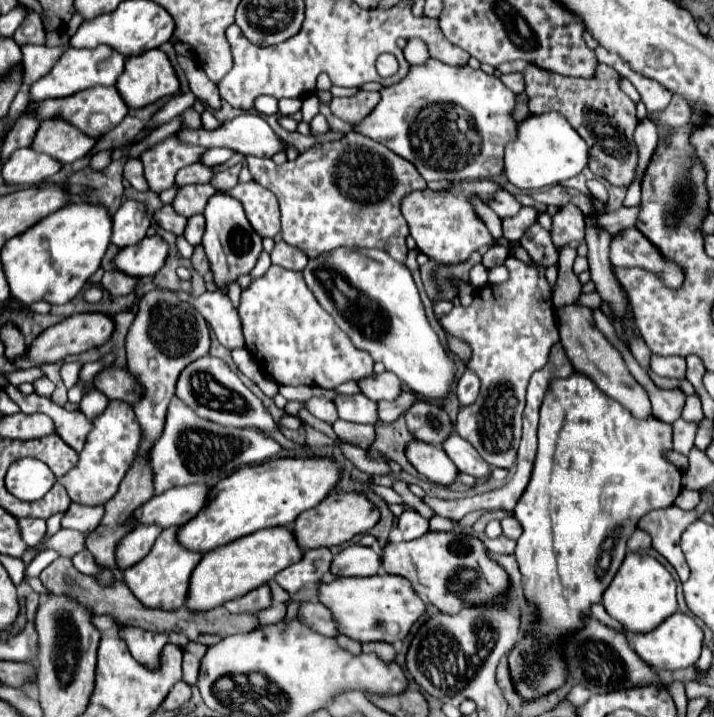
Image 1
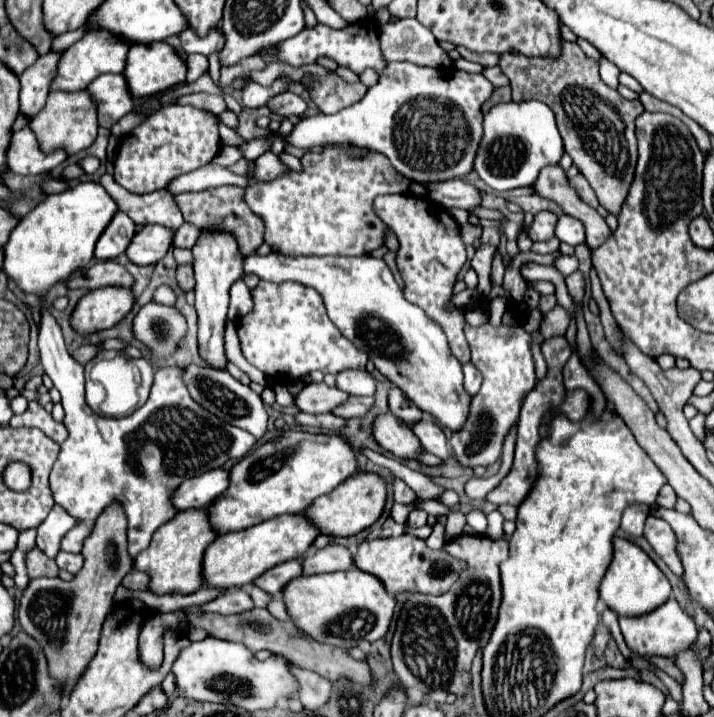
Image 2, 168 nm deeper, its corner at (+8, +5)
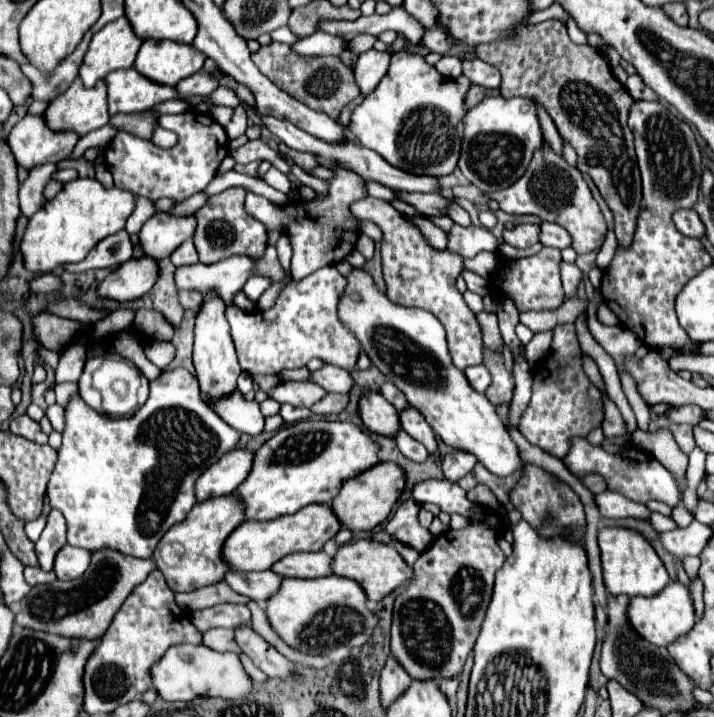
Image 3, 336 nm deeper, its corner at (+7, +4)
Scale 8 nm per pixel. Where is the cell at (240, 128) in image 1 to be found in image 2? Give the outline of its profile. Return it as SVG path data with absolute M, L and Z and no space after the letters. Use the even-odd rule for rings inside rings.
M390 62L386 64L384 72L380 74L380 80L376 86L368 88L366 96L356 102L354 106L348 106L340 110L338 114L326 116L314 116L300 120L292 134L286 138L274 138L272 140L272 152L280 154L286 144L294 144L298 148L310 148L310 146L322 146L328 142L348 142L362 146L366 150L374 150L384 154L390 164L400 172L402 176L410 176L416 182L436 182L436 180L450 180L450 178L462 178L468 172L472 172L472 162L482 138L482 110L480 106L488 100L494 86L482 76L482 74L466 74L454 68L424 68L412 62Z

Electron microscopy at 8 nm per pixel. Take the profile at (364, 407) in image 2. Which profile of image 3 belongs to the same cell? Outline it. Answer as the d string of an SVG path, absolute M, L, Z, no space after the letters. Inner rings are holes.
M329 393L325 399L321 399L321 403L313 405L311 411L315 415L339 415L347 405L349 405L349 395Z

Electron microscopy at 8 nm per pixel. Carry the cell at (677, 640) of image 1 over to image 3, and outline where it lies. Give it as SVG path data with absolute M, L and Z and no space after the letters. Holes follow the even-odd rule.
M669 583L667 589L663 589L657 597L633 597L627 609L627 619L631 629L643 637L645 641L657 645L657 647L667 647L671 641L677 637L689 633L695 625L695 613L693 613L693 603L689 597L689 589L681 583Z

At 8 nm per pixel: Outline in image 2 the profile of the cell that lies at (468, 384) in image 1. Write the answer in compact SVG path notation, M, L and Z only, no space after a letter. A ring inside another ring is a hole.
M464 364L464 388L468 392L472 392L472 396L480 390L480 384L482 384L482 376L478 372L478 368L474 364Z

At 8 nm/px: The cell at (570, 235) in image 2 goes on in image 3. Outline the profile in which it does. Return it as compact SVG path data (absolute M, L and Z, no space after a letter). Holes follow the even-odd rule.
M545 221L545 223L541 223L541 243L547 247L565 249L565 247L571 247L571 235L561 225Z

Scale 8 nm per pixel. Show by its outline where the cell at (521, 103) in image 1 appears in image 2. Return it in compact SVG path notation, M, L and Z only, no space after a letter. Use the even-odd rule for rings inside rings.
M504 86L504 88L494 88L492 96L482 104L482 112L488 112L494 104L500 104L500 102L510 102L510 86Z

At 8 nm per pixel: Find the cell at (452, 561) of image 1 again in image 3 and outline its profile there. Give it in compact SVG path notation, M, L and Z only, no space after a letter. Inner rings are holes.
M353 541L353 543L341 545L337 555L333 557L333 573L361 581L369 601L381 601L397 587L409 583L415 575L413 567L407 565L407 561L397 553L393 545L379 543L379 541Z

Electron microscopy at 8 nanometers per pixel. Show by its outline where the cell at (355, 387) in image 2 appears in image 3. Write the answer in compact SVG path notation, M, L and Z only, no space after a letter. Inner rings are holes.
M323 365L319 371L313 373L311 381L321 385L329 393L349 393L355 385L353 377L345 369L337 369L333 365Z

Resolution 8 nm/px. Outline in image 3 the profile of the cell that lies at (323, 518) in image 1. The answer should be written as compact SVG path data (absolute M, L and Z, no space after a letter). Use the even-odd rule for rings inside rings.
M391 461L377 463L371 469L367 469L365 473L357 475L353 479L347 479L343 483L339 495L333 499L331 509L337 515L337 519L341 521L341 525L345 525L349 531L355 531L355 533L371 531L373 527L377 527L379 523L383 523L389 517L403 487L405 487L405 475L399 465L395 465Z

